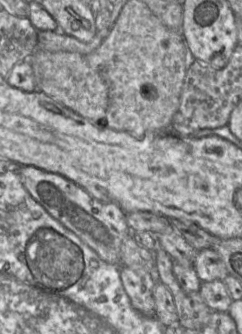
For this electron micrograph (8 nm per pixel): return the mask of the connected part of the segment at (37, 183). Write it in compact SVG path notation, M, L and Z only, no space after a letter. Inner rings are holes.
M20 166L17 170L23 185L32 198L63 226L77 235L107 263L121 265L121 247L124 240L132 235L126 215L116 203L104 203L92 197L86 190L58 173L51 173L34 166Z

